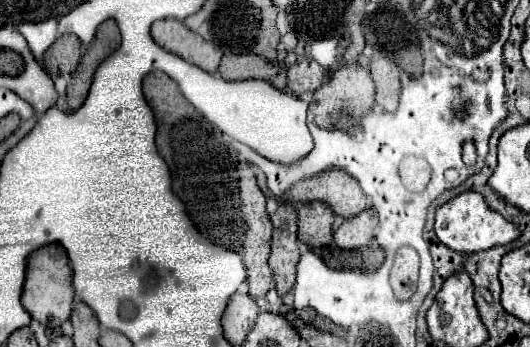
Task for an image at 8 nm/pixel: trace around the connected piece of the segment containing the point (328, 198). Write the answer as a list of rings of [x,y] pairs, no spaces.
[[[328,170],[320,174],[320,178],[310,178],[292,186],[292,202],[314,200],[328,204],[328,208],[332,208],[332,212],[344,220],[354,218],[368,206],[358,182],[344,170]]]

